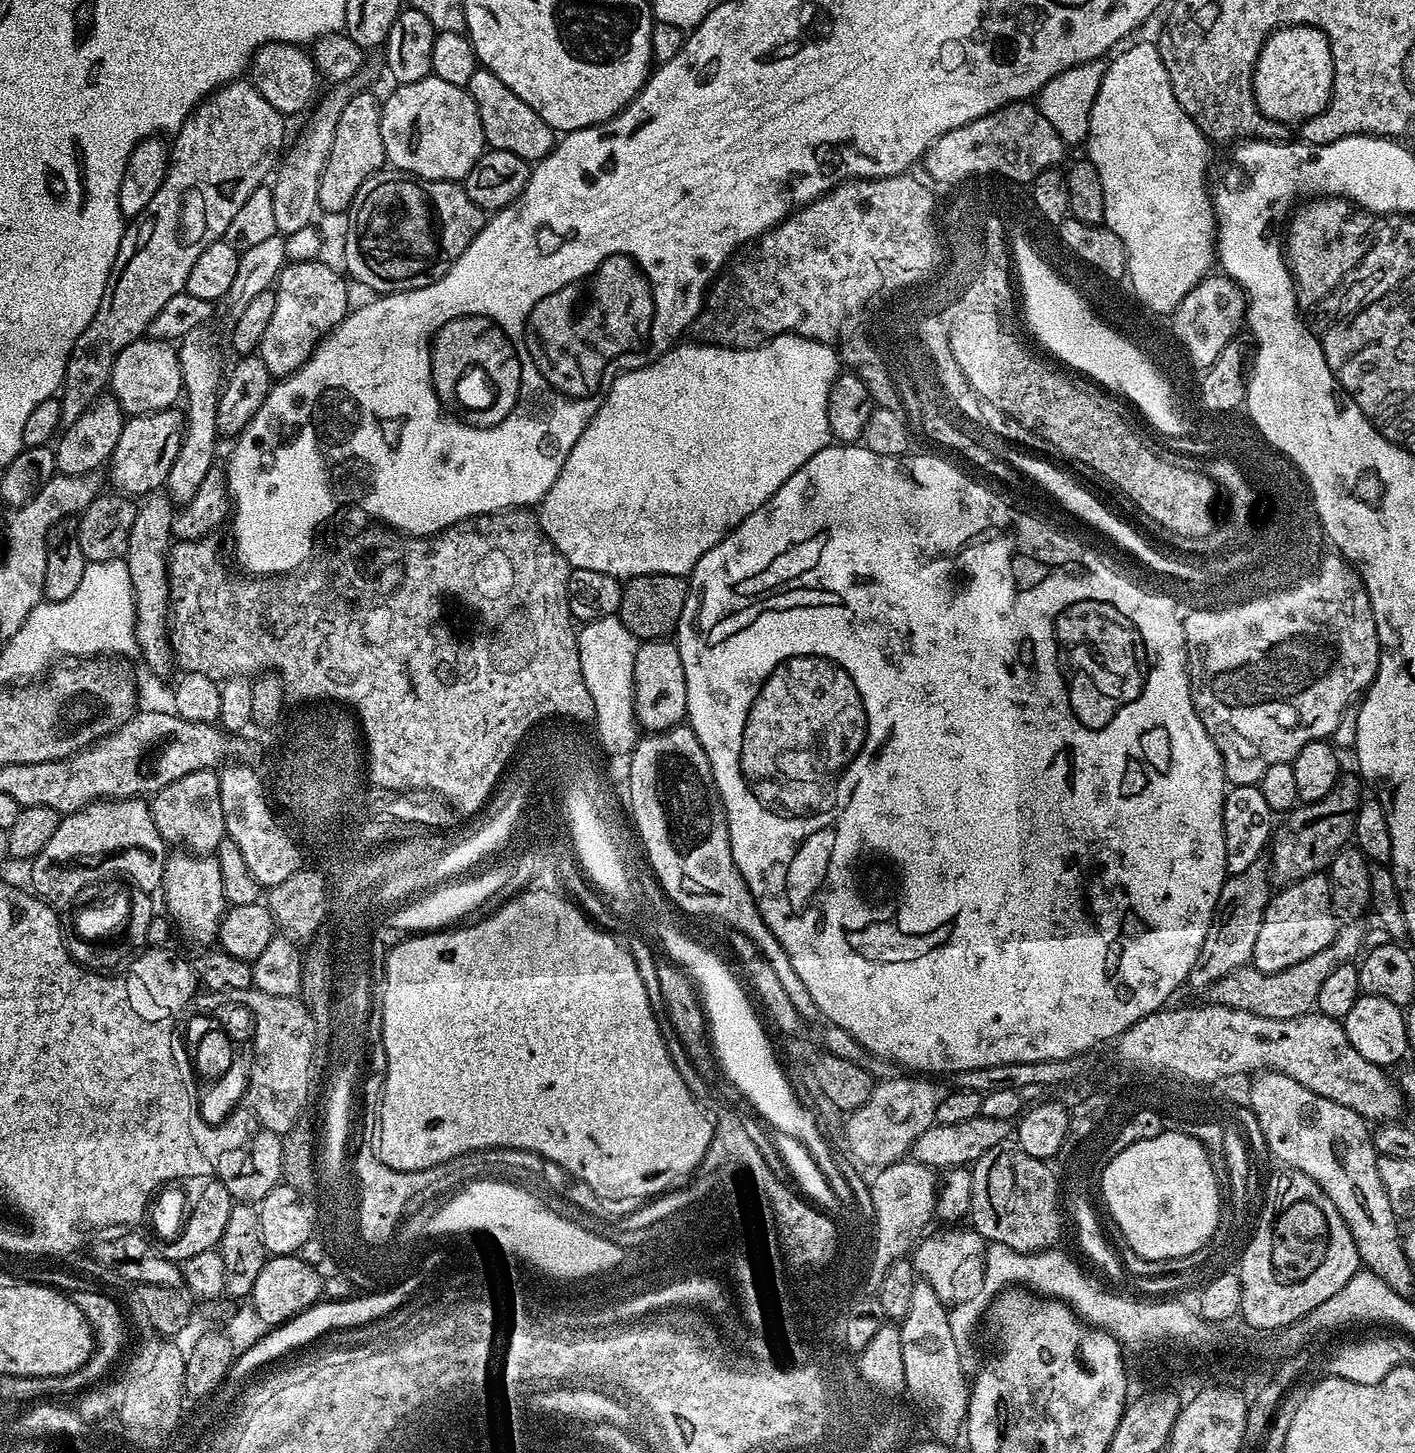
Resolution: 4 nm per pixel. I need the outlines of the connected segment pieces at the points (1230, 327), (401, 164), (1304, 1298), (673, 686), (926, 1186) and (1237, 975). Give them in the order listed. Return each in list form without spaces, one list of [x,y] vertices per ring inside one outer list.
[[[1223,274],[1205,276],[1190,294],[1186,294],[1182,306],[1178,309],[1180,312],[1176,312],[1176,332],[1179,332],[1189,352],[1192,352],[1196,364],[1201,364],[1205,369],[1214,363],[1218,354],[1222,354],[1222,350],[1226,350],[1230,341],[1237,339],[1239,332],[1236,331],[1243,329],[1246,324],[1244,289]]]
[[[427,76],[425,80],[418,82],[410,82],[409,84],[401,84],[393,87],[393,92],[383,97],[382,107],[380,110],[380,121],[382,122],[382,146],[384,147],[384,155],[387,163],[393,169],[399,170],[407,175],[415,176],[421,180],[454,180],[463,181],[465,176],[470,174],[470,170],[478,162],[478,158],[483,156],[486,151],[486,143],[484,138],[482,122],[479,118],[478,106],[472,101],[472,95],[465,89],[458,86],[450,86],[450,82],[442,82],[442,78],[437,76]]]
[[[1319,1199],[1310,1202],[1310,1208],[1316,1210],[1316,1214],[1320,1216],[1320,1222],[1332,1222],[1332,1226],[1324,1228],[1324,1240],[1328,1238],[1332,1229],[1332,1244],[1330,1248],[1320,1256],[1320,1266],[1312,1272],[1312,1276],[1308,1276],[1308,1282],[1300,1282],[1292,1288],[1286,1285],[1274,1286],[1270,1280],[1270,1274],[1266,1270],[1266,1242],[1270,1238],[1271,1231],[1268,1229],[1270,1216],[1264,1216],[1264,1224],[1260,1224],[1259,1232],[1252,1232],[1247,1237],[1246,1243],[1240,1253],[1240,1262],[1238,1265],[1238,1275],[1241,1286],[1241,1300],[1239,1315],[1244,1316],[1244,1320],[1249,1324],[1247,1326],[1252,1330],[1259,1330],[1261,1333],[1275,1333],[1277,1330],[1284,1328],[1288,1324],[1293,1324],[1300,1317],[1305,1316],[1307,1312],[1313,1312],[1318,1305],[1328,1296],[1332,1296],[1338,1291],[1343,1284],[1352,1277],[1354,1269],[1358,1264],[1356,1255],[1356,1246],[1352,1243],[1352,1237],[1347,1228],[1344,1226],[1344,1219],[1338,1214],[1334,1215],[1331,1207],[1325,1206]]]
[[[671,639],[649,640],[637,647],[632,674],[632,705],[637,725],[641,729],[644,727],[643,731],[648,734],[675,728],[687,717],[686,674],[682,670],[682,658]]]
[[[911,1158],[879,1169],[873,1176],[876,1176],[870,1180],[873,1212],[880,1224],[880,1244],[878,1259],[875,1262],[874,1282],[880,1285],[889,1266],[913,1251],[912,1236],[919,1237],[924,1232],[923,1228],[928,1223],[933,1223],[938,1199],[938,1176],[933,1169],[927,1168],[925,1164],[917,1164]]]
[[[1348,922],[1337,927],[1336,936],[1328,948],[1318,950],[1318,954],[1310,954],[1310,958],[1302,958],[1294,966],[1277,972],[1260,972],[1257,968],[1245,966],[1226,974],[1218,982],[1214,982],[1206,990],[1211,1003],[1221,1004],[1234,1010],[1246,1010],[1250,1014],[1258,1014],[1262,1018],[1298,1018],[1313,1011],[1316,1007],[1318,990],[1338,966],[1353,963],[1361,955],[1364,944],[1363,923]]]

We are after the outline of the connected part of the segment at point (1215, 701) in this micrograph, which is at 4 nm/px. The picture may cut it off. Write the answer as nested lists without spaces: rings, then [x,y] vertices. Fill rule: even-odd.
[[[1325,555],[1318,567],[1309,575],[1301,577],[1298,587],[1292,592],[1281,592],[1279,596],[1269,596],[1256,600],[1247,608],[1235,608],[1231,613],[1210,613],[1206,606],[1199,606],[1189,616],[1183,617],[1184,645],[1188,651],[1188,681],[1192,687],[1192,704],[1196,707],[1202,726],[1218,746],[1220,757],[1224,760],[1224,774],[1229,785],[1259,785],[1262,774],[1275,764],[1287,764],[1312,740],[1328,738],[1333,735],[1342,712],[1354,698],[1368,691],[1376,671],[1380,668],[1380,639],[1376,633],[1376,623],[1372,613],[1372,603],[1359,572],[1341,555]]]

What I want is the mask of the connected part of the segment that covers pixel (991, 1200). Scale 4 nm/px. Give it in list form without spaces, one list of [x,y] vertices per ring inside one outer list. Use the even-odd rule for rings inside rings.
[[[1007,1140],[994,1146],[993,1149],[988,1150],[972,1166],[972,1184],[971,1184],[971,1210],[969,1212],[972,1228],[983,1237],[986,1242],[1002,1244],[1008,1246],[1011,1250],[1021,1252],[1022,1254],[1029,1254],[1035,1252],[1045,1252],[1048,1249],[1055,1249],[1060,1243],[1060,1231],[1063,1230],[1064,1224],[1066,1225],[1065,1217],[1062,1215],[1062,1197],[1061,1185],[1058,1183],[1058,1176],[1055,1171],[1052,1172],[1048,1169],[1049,1165],[1040,1159],[1034,1158],[1030,1154],[1026,1154],[1015,1141]]]

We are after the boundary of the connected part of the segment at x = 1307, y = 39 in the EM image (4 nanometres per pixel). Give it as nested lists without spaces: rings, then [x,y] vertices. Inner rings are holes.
[[[1285,25],[1268,36],[1252,74],[1252,95],[1268,120],[1279,124],[1300,124],[1312,119],[1328,105],[1332,88],[1332,47],[1320,28]]]

